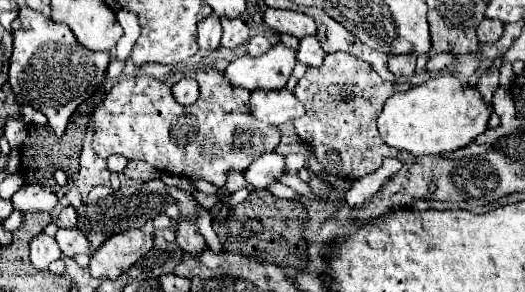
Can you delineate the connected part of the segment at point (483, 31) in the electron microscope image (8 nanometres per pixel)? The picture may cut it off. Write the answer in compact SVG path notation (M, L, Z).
M483 19L479 29L477 29L477 37L481 43L491 43L497 41L503 35L503 23L501 21L491 21L491 19Z

